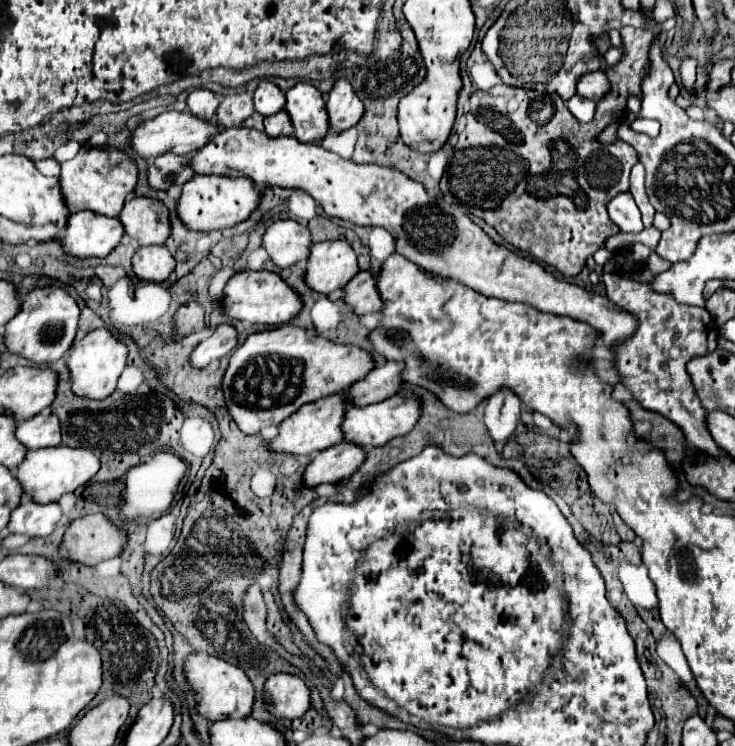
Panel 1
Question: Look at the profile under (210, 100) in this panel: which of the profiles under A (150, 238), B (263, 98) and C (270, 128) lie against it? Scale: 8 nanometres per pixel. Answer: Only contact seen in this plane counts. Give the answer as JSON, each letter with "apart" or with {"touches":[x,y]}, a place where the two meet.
{"A":"apart","B":"apart","C":"apart"}

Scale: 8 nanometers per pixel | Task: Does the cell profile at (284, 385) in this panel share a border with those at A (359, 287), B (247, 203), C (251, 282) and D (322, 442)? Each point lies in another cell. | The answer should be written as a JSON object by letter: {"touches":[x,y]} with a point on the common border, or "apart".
{"A":"apart","B":"apart","C":{"touches":[278,325]},"D":{"touches":[306,403]}}

